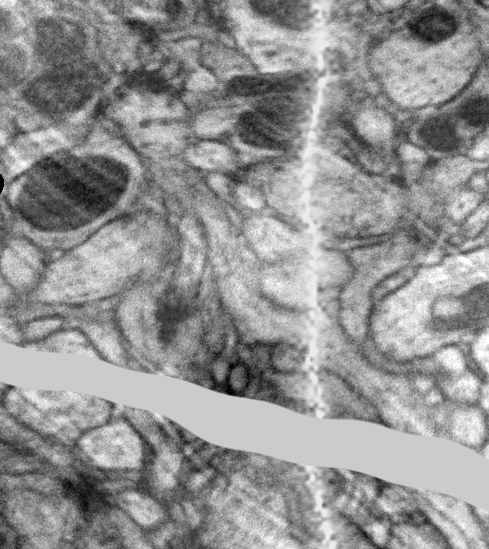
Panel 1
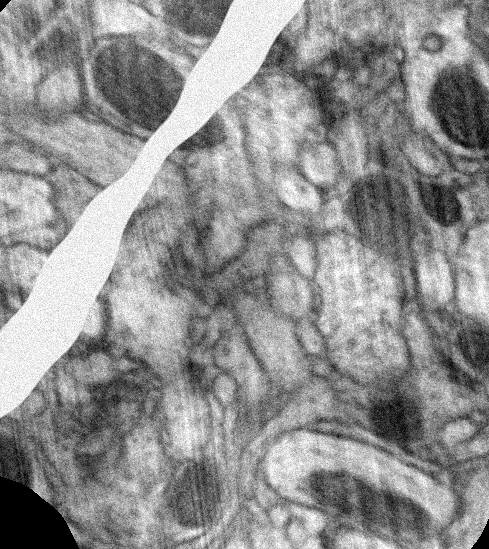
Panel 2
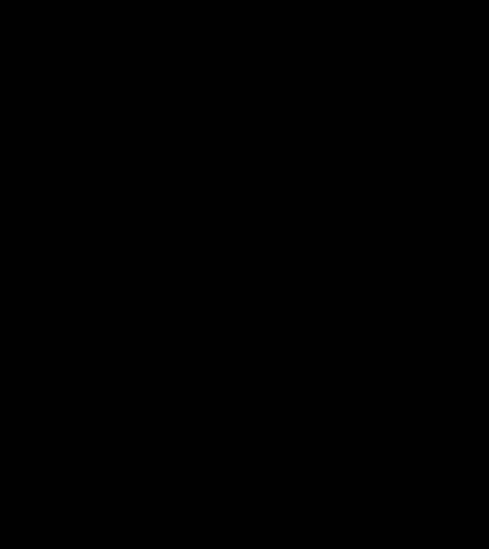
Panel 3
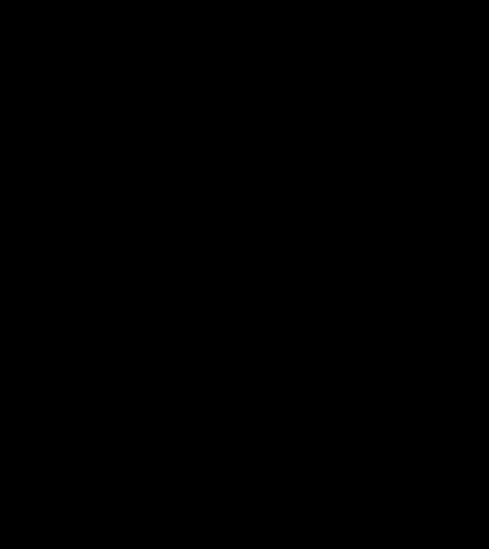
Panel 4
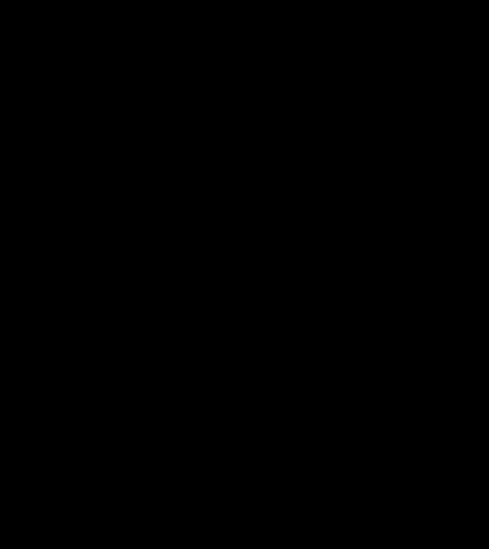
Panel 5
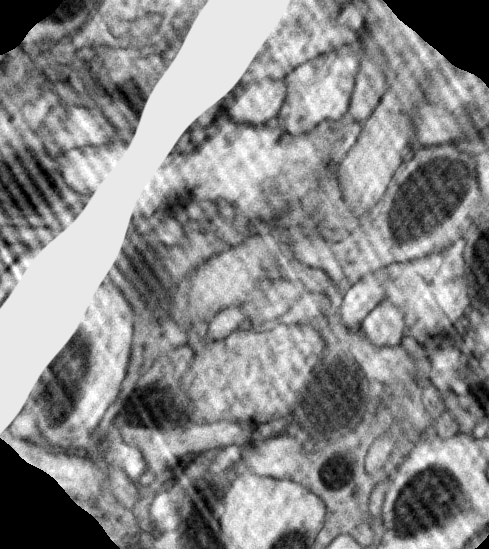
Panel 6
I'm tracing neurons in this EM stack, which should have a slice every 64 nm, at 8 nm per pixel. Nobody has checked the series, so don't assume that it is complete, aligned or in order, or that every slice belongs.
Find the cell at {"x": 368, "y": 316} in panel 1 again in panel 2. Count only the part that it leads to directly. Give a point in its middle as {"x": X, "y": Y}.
{"x": 314, "y": 403}

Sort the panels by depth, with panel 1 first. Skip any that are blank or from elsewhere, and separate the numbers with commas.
1, 2, 6

